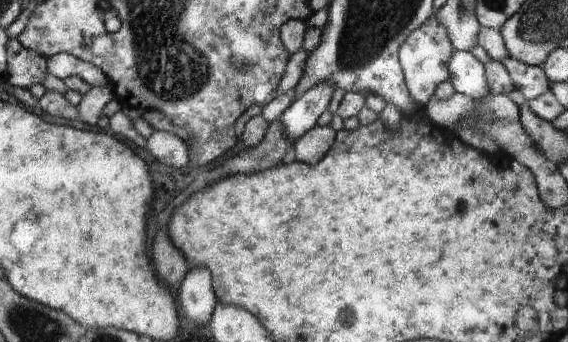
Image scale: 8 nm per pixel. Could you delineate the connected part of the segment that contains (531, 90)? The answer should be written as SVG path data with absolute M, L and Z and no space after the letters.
M510 56L502 57L502 61L498 63L509 73L514 90L521 91L527 101L532 101L550 90L549 79L543 68L524 65Z

